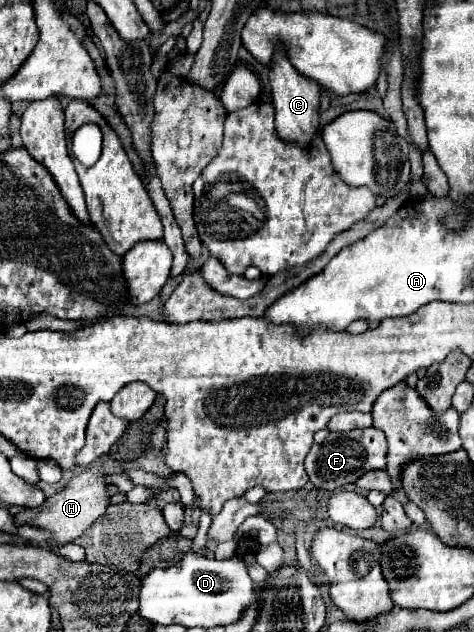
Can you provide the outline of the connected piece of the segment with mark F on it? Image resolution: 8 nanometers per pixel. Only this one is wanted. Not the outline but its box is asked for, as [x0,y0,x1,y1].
[305,428,387,492]

